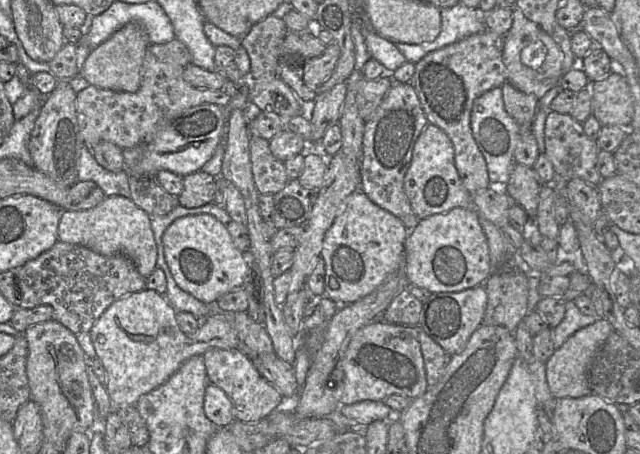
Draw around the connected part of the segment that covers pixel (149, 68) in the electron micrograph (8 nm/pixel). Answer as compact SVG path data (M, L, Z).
M177 38L165 44L150 44L147 47L140 72L140 87L136 92L122 92L98 88L89 85L80 91L76 97L76 116L84 145L93 153L93 147L101 141L109 141L120 149L130 148L142 142L149 141L162 125L182 114L189 108L202 104L226 106L231 100L225 91L201 90L195 88L183 79L185 67L192 63L192 57L187 46Z

